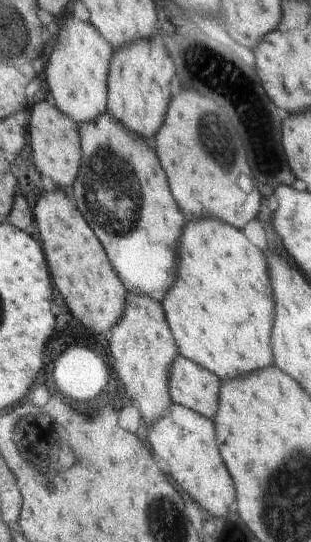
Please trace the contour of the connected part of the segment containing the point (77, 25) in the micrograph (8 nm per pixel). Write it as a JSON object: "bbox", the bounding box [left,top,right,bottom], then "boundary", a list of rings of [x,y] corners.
{"bbox":[47,16,116,125],"boundary":[[[71,16],[64,27],[55,55],[47,67],[47,81],[55,91],[56,104],[83,125],[94,122],[101,113],[107,113],[110,109],[110,69],[116,49],[91,21]]]}

